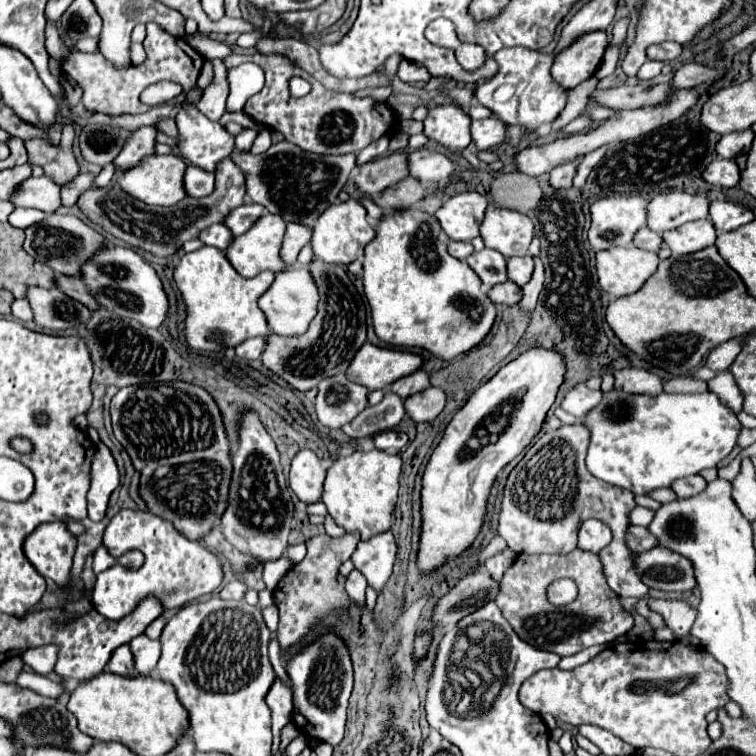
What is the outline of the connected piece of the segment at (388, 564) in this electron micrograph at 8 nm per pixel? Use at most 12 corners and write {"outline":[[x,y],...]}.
{"outline":[[393,532],[359,542],[351,560],[379,594],[393,574]]}

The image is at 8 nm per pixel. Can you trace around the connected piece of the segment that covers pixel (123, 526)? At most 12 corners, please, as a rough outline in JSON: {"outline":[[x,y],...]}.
{"outline":[[119,510],[91,602],[109,620],[147,596],[163,610],[211,594],[221,560],[149,510]]}

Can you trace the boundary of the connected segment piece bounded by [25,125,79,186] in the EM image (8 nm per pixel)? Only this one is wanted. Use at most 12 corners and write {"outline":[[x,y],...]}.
{"outline":[[65,125],[61,144],[27,140],[29,164],[67,186],[79,174],[71,152],[76,134]]}

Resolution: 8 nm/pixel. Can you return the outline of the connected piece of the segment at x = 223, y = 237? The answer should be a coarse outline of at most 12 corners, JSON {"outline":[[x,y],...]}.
{"outline":[[213,224],[199,234],[207,246],[227,250],[233,234],[225,224]]}

